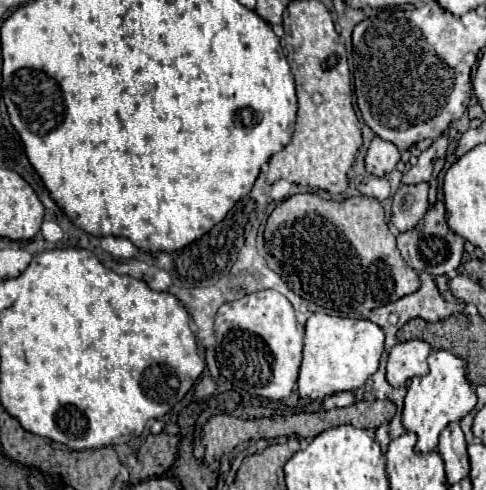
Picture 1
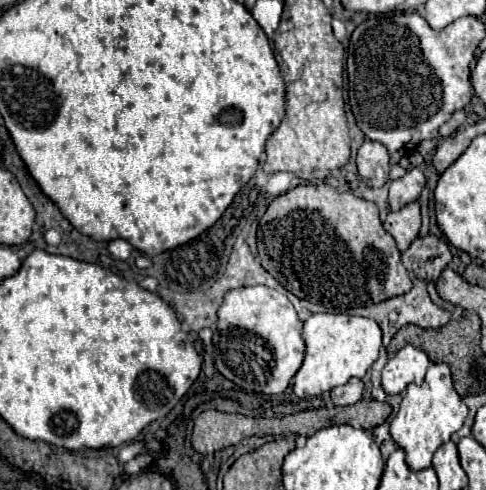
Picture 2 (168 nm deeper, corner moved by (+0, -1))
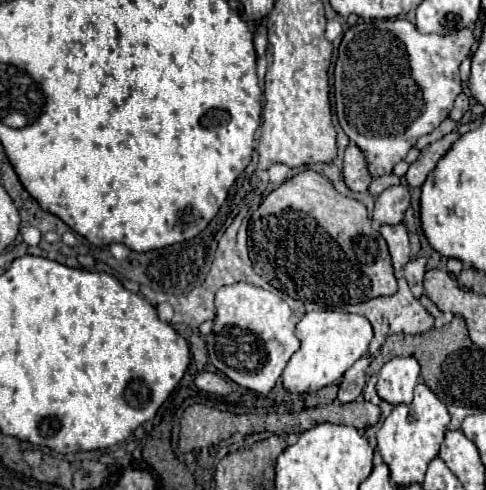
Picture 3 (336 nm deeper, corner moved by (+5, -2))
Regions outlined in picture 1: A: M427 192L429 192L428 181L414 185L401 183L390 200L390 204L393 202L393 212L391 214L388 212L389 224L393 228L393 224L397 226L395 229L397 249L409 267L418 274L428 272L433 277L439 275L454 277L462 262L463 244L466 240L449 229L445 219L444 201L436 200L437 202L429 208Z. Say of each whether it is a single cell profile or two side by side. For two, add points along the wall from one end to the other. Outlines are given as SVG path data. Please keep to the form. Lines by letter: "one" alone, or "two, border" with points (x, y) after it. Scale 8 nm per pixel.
A: two, border (428, 207), (414, 227), (397, 233)

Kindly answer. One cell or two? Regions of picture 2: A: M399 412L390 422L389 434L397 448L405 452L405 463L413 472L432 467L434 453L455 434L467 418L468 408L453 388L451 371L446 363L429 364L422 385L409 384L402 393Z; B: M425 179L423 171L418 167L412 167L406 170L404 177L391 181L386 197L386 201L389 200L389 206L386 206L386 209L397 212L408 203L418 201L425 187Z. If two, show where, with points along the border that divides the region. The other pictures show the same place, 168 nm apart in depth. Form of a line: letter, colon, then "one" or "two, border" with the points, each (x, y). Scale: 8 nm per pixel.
A: one
B: one

